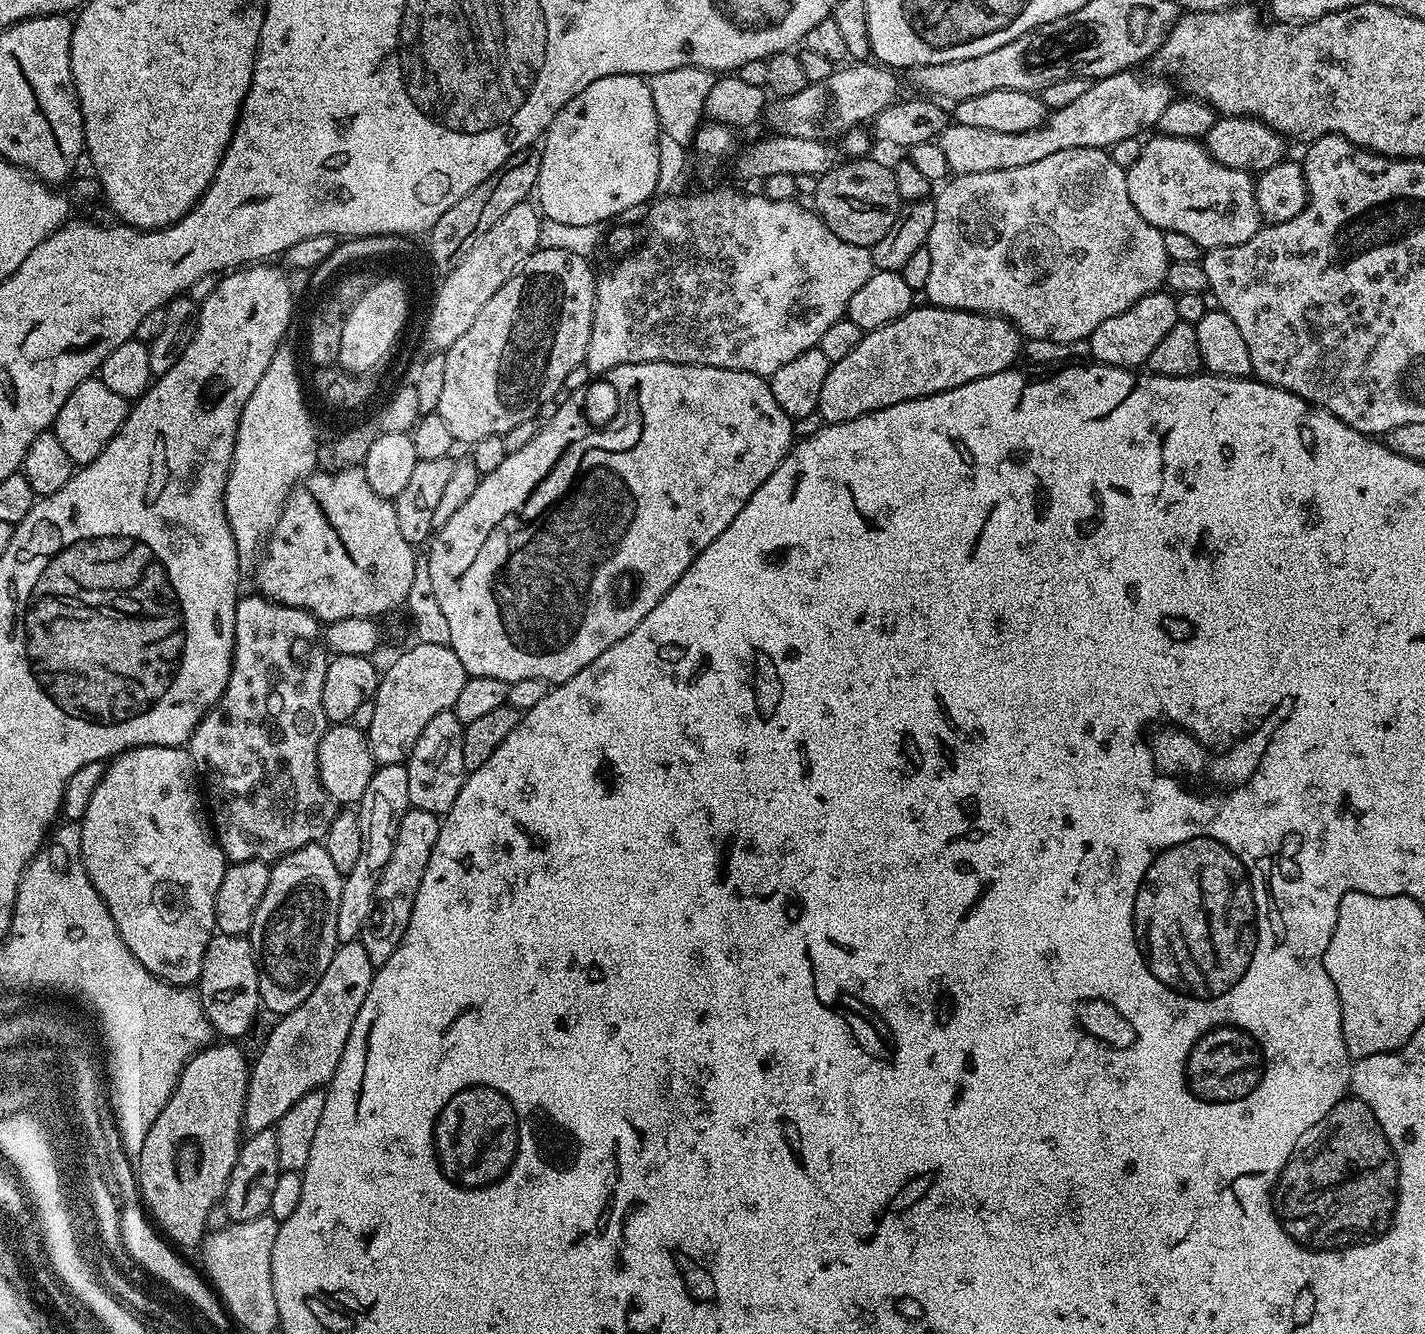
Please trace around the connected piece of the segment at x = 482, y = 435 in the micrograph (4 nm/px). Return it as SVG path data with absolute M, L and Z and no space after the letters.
M537 248L523 264L478 310L478 318L443 353L446 375L442 385L442 398L438 398L436 411L450 429L453 441L460 440L475 446L488 436L503 436L514 430L518 422L536 420L541 408L557 399L556 391L568 380L568 375L584 364L584 355L590 342L590 330L596 305L597 273L592 273L589 257L570 254L570 250Z

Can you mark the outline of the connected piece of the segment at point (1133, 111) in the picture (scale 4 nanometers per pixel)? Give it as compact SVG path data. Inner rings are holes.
M1135 71L1119 72L1113 76L1104 76L1090 86L1086 94L1079 95L1068 106L1062 106L1045 119L1044 123L1032 132L1022 134L998 134L996 130L978 130L978 126L962 126L952 122L938 137L939 148L944 155L944 162L949 173L957 176L978 174L990 170L1010 170L1014 166L1030 166L1030 162L1038 162L1038 158L1050 158L1050 154L1058 154L1062 150L1071 148L1111 148L1114 142L1130 140L1137 137L1147 124L1157 125L1166 110L1166 106L1173 101L1173 85L1160 80L1143 80L1135 76Z

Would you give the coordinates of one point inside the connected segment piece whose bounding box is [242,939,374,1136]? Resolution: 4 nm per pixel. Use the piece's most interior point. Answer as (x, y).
(301, 1052)

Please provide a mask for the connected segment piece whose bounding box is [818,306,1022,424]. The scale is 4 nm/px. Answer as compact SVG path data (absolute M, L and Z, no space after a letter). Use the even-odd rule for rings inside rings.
M913 306L913 308L906 314L902 314L896 320L890 321L889 324L883 324L880 328L873 328L865 331L862 342L858 342L858 346L854 346L854 351L850 354L846 354L846 358L842 358L842 362L833 364L832 368L826 374L826 383L822 386L822 398L820 399L820 407L818 409L820 413L820 419L824 424L841 424L847 420L853 420L859 416L865 416L871 412L877 412L882 410L886 406L894 406L898 402L906 402L907 400L917 400L923 396L933 396L939 392L945 392L951 388L957 388L962 386L966 382L974 382L978 378L983 376L989 376L990 374L998 374L1004 372L1008 368L1013 367L1016 362L1016 355L1021 355L1022 337L1007 320L1001 320L996 316L984 316L981 312L963 312L962 310L954 310L953 308L938 308L935 306Z

